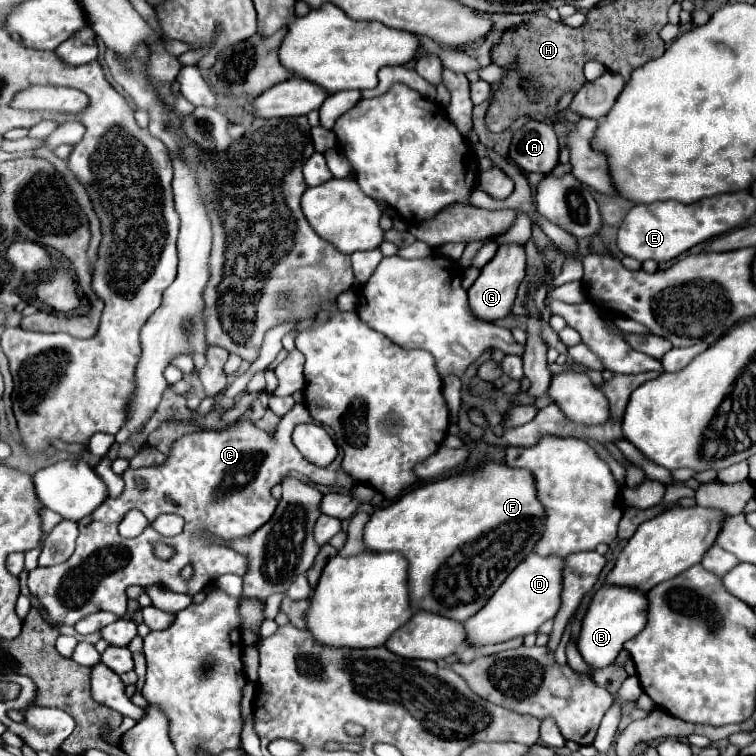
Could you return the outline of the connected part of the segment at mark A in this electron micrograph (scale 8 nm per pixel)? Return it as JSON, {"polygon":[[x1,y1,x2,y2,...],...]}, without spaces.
{"polygon":[[529,120,513,134,507,158,525,172,549,174,559,162,559,142,553,126]]}

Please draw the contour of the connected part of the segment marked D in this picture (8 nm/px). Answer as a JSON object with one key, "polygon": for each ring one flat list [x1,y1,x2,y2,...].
{"polygon":[[531,554,525,558,503,582,503,586,493,594,493,598,467,622,467,642,481,648,485,644,497,644,511,640,515,636,527,636,537,632,545,620,555,618,561,608,563,590,563,558,559,556,539,556]]}

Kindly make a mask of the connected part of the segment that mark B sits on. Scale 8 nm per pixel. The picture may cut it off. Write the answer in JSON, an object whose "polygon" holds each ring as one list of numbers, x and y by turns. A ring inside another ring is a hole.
{"polygon":[[605,584,593,598,581,626,579,652,591,668,603,668,615,662,623,644,643,630,647,624,647,592,629,586]]}

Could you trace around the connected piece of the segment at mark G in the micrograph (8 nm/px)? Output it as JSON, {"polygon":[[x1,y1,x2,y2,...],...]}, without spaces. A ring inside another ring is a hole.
{"polygon":[[519,244,499,246,495,258,487,266,481,268,479,278,467,292,467,302,469,302,471,314,481,322,497,322,497,320,505,318,513,308,519,284,525,280,525,274,527,274,525,268,527,268,527,254,525,254,523,246,519,246]]}

